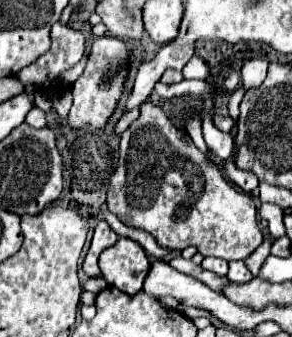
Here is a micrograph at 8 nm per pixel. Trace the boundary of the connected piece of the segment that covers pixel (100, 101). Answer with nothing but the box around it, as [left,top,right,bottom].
[67,37,129,129]

